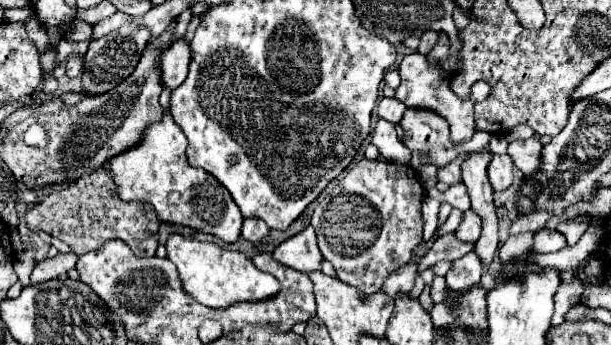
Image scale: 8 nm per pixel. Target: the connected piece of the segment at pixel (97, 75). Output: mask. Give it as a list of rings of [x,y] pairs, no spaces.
[[[123,23],[117,31],[93,41],[89,45],[89,51],[85,53],[85,71],[83,71],[83,89],[87,93],[105,93],[111,91],[113,87],[117,87],[123,79],[127,79],[133,69],[139,63],[139,57],[143,55],[147,43],[151,39],[151,31],[147,31],[147,27],[139,27],[135,23]]]

